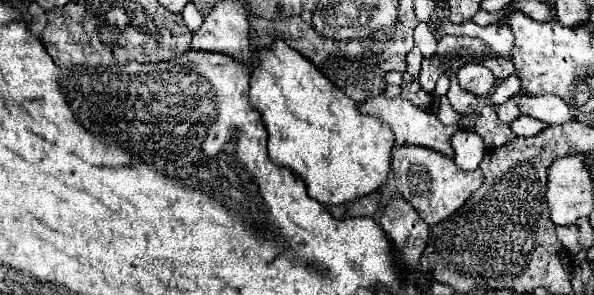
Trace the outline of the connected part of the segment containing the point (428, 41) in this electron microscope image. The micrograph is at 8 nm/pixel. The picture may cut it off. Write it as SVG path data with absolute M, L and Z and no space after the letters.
M419 21L417 27L415 27L415 45L419 45L423 57L429 57L435 53L435 45L437 45L437 39L431 35L427 23Z

